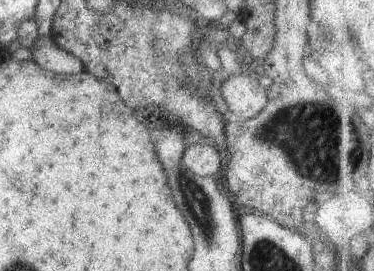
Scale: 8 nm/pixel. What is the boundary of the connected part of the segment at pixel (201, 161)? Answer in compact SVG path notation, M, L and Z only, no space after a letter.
M204 141L185 149L181 163L194 174L211 178L218 177L218 171L221 169L221 154L217 146Z

